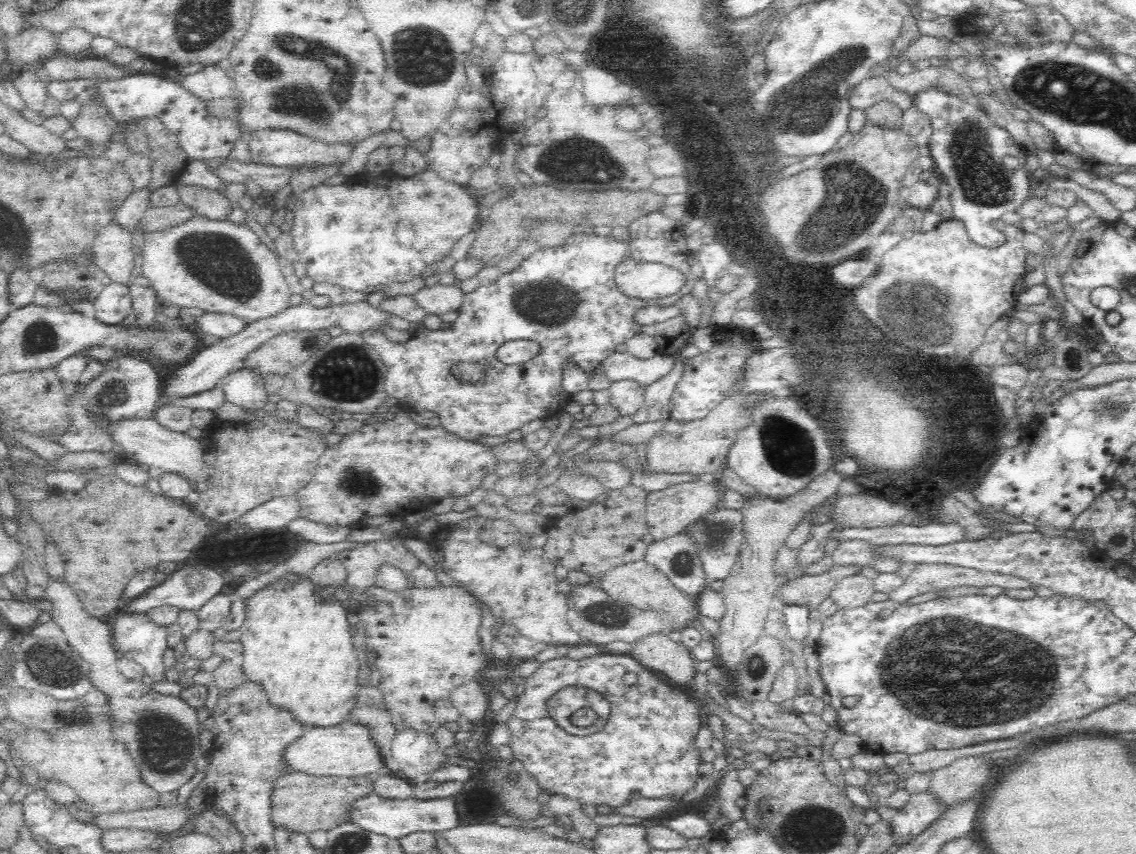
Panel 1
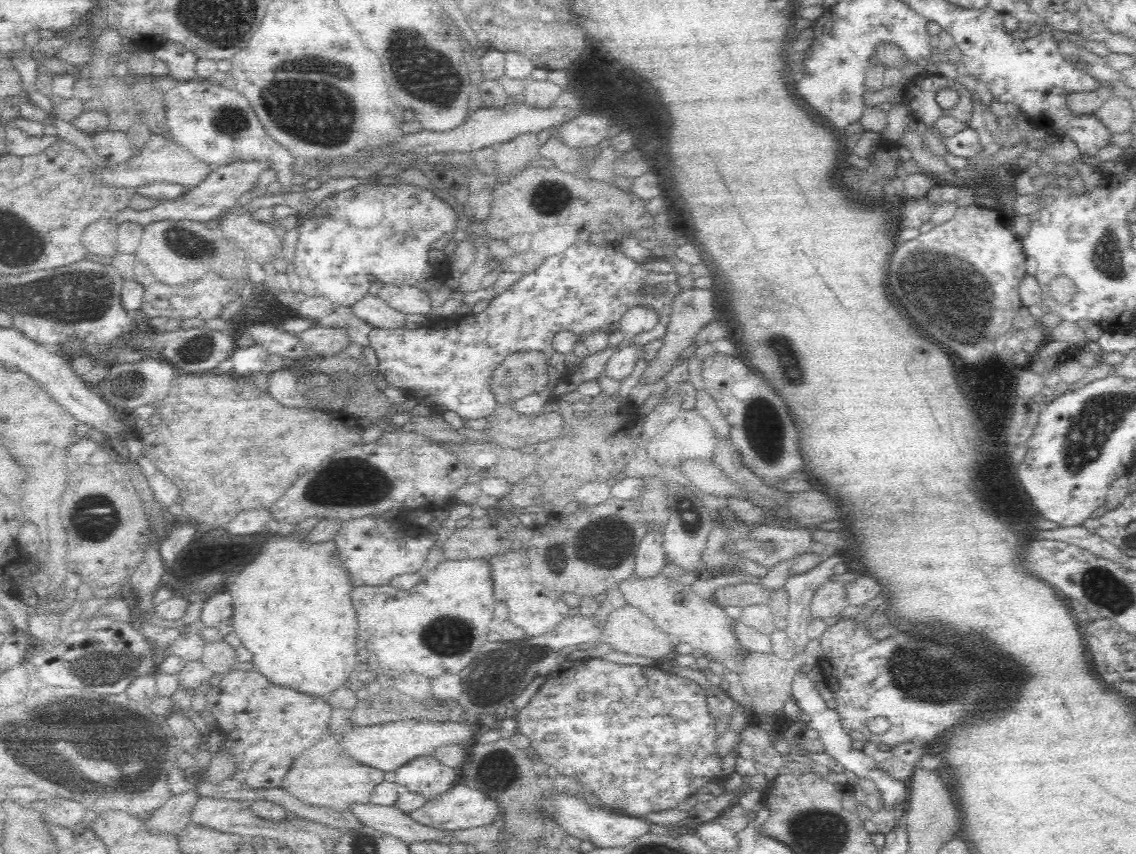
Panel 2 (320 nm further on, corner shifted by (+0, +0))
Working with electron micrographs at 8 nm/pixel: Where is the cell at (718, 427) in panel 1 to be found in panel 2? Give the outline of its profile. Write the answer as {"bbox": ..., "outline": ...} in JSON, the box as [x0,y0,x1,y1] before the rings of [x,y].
{"bbox":[646,409,716,466],"outline":[[[695,409],[682,410],[670,424],[666,424],[666,428],[660,434],[648,440],[648,446],[646,446],[650,458],[654,458],[658,464],[670,464],[670,466],[678,466],[682,460],[688,460],[688,458],[710,460],[714,448],[716,448],[714,430],[706,422],[706,418]]]}

